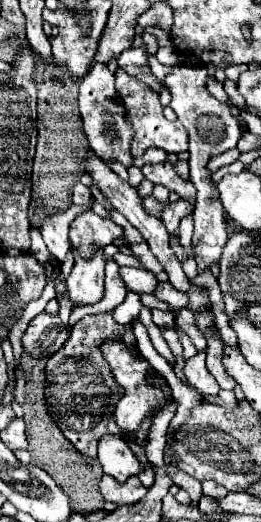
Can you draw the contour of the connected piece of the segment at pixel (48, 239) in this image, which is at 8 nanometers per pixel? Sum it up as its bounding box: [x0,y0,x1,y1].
[41,203,91,261]

